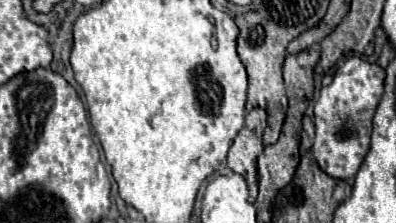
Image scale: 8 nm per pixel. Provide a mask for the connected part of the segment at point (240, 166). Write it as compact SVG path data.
M256 107L246 115L246 123L236 135L228 151L228 167L246 179L252 203L256 201L256 195L258 195L256 159L264 151L264 145L262 145L264 129L266 129L266 111Z

